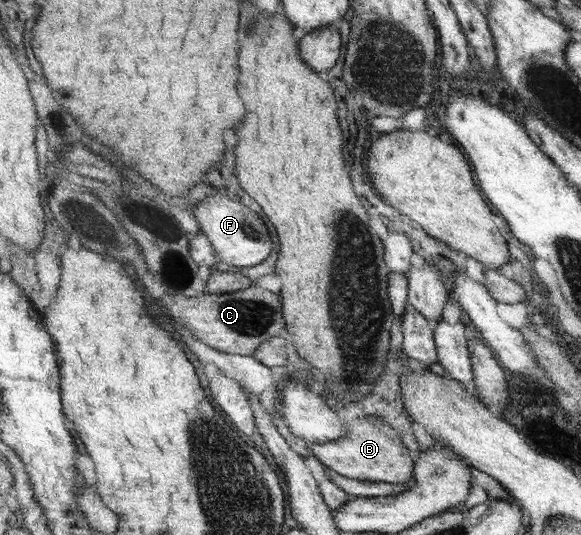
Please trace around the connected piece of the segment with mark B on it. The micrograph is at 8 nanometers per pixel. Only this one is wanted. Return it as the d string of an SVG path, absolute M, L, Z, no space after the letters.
M366 415L349 420L346 423L346 428L349 430L347 437L323 444L314 442L311 454L334 472L351 479L394 484L410 483L414 477L416 463L413 463L409 449L403 442L384 434L375 425L377 419L381 421L377 416Z

